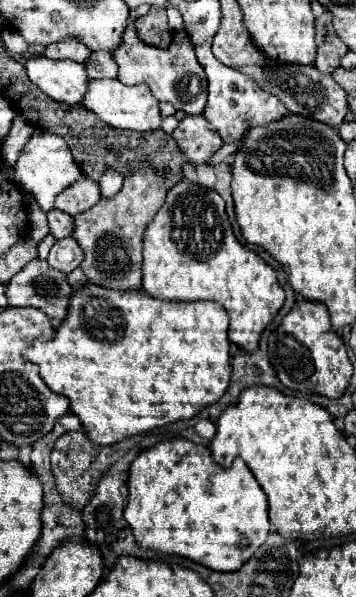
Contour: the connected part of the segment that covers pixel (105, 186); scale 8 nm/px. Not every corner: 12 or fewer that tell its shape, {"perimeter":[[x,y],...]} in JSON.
{"perimeter":[[106,168],[98,180],[102,196],[122,188],[122,175]]}

